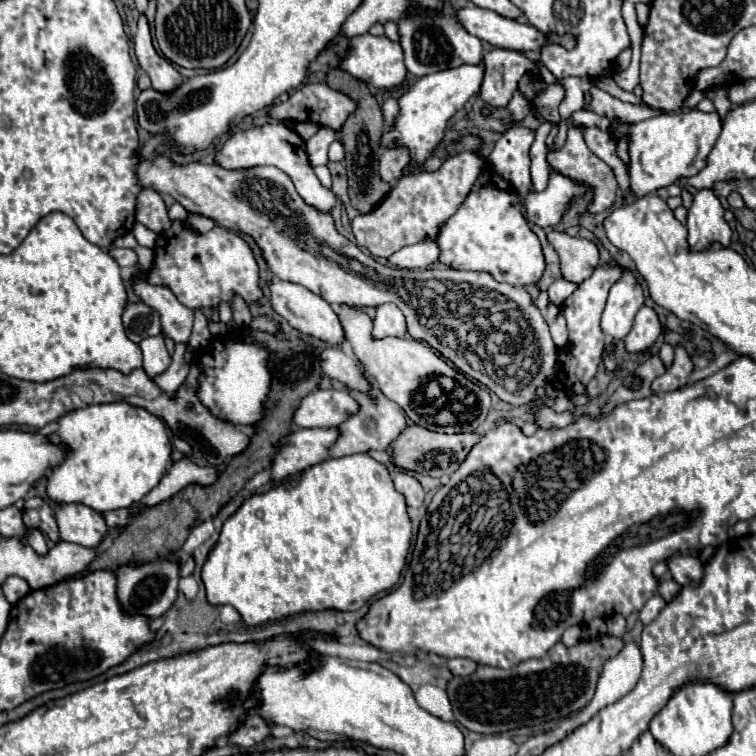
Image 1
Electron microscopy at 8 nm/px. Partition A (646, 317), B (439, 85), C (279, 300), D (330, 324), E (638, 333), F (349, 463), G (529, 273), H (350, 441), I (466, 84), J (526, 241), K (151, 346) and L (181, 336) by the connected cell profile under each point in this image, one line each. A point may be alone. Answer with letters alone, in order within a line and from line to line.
A E
B I
C D
F
G J
H
K
L

